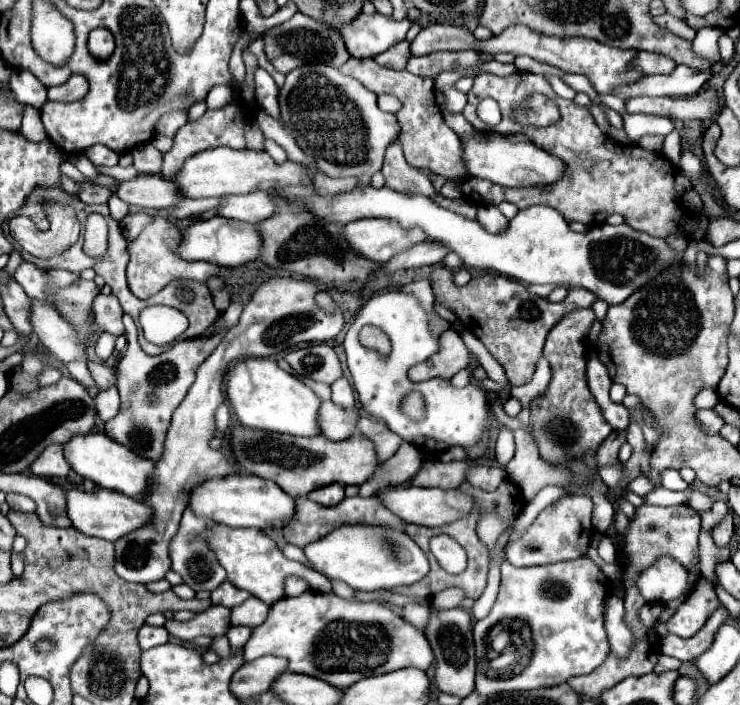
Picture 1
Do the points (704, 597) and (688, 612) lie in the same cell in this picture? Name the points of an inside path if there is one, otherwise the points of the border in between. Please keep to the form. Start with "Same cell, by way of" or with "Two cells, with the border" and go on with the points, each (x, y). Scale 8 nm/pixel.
Same cell, by way of (700, 609)

